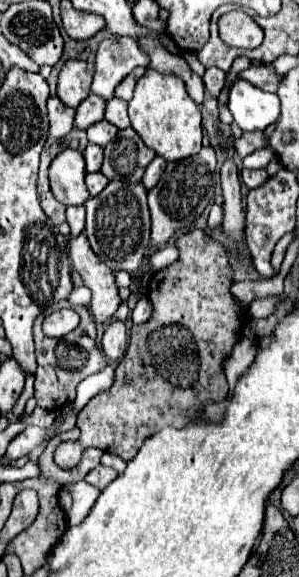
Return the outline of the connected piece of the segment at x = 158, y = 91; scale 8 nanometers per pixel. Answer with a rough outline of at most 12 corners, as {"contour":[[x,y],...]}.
{"contour":[[146,69],[128,115],[178,161],[202,148],[202,115],[182,77]]}

